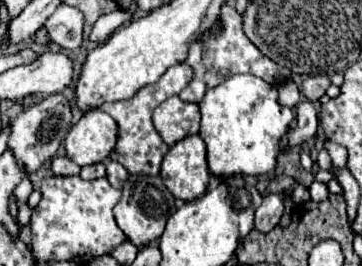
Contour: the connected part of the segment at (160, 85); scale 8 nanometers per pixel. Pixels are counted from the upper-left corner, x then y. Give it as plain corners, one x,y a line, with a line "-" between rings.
179,63
179,65
173,65
171,69
167,69
157,83
143,87
133,99
101,105
101,109
105,113
109,113
119,125
119,139
117,139
115,149
111,151
111,159
119,161
129,173
149,173
149,175
159,173
161,161
163,161
165,153
169,151
169,147
163,143
159,133
155,131
155,127
151,123
151,115
153,115
153,109
157,105
161,105
165,99
169,99
173,95
179,95
181,89
187,87
187,83
191,81
191,75
193,75
191,67

